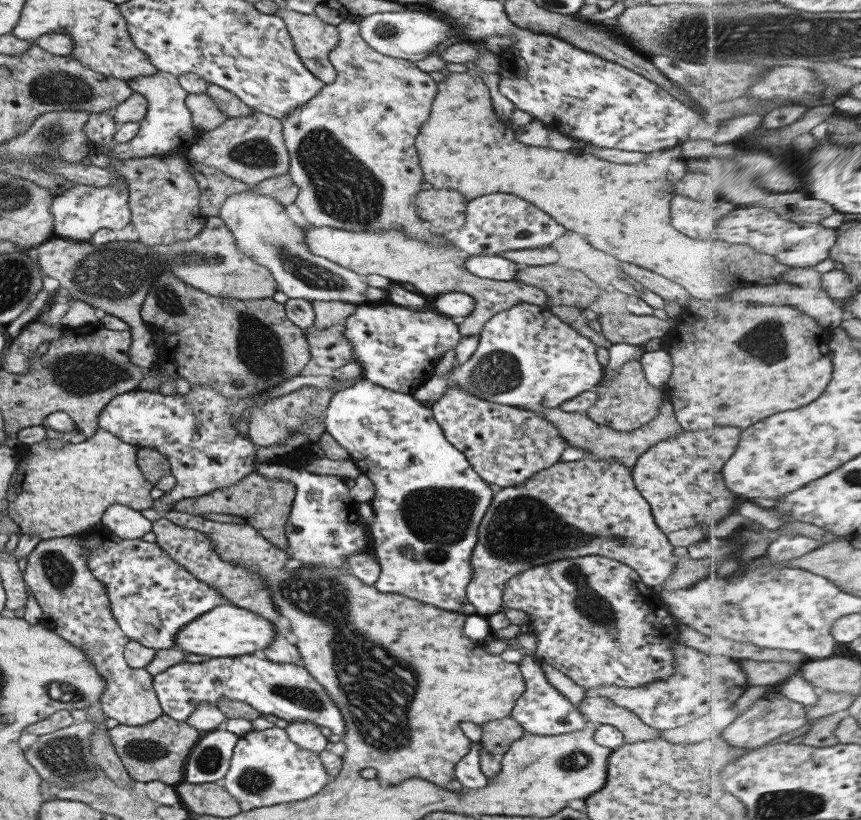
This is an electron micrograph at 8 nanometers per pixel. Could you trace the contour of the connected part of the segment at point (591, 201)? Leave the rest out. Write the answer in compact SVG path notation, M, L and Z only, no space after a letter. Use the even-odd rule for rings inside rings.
M477 70L450 73L436 83L436 88L429 116L421 124L414 140L423 182L431 184L431 188L457 190L465 201L497 192L515 194L549 214L563 228L579 234L596 250L615 257L620 264L639 266L662 276L675 274L682 268L689 268L704 278L711 276L707 262L711 248L702 240L681 234L670 223L669 202L676 194L674 183L690 170L681 160L679 144L647 153L647 157L633 164L607 162L586 151L557 151L550 147L529 146L515 139L516 126L497 119L489 88Z

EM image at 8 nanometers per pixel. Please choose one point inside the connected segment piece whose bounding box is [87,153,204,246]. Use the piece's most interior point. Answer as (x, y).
(163, 199)

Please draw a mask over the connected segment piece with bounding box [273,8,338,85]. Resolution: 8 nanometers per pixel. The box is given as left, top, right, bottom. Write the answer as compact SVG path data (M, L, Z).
M277 8L273 13L275 16L283 19L286 30L292 40L292 50L299 56L305 70L323 84L331 84L336 78L336 69L328 54L330 49L335 48L338 42L338 32L336 27L322 22L315 14L301 14L287 8Z

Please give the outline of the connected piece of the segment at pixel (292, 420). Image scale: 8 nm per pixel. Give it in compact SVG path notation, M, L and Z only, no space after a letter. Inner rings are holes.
M317 385L301 386L301 389L293 390L287 395L271 398L263 402L255 411L251 410L248 418L247 436L249 442L256 447L267 447L275 442L283 441L287 435L291 435L305 417L319 417L321 423L325 420L325 408L334 392L321 390Z

